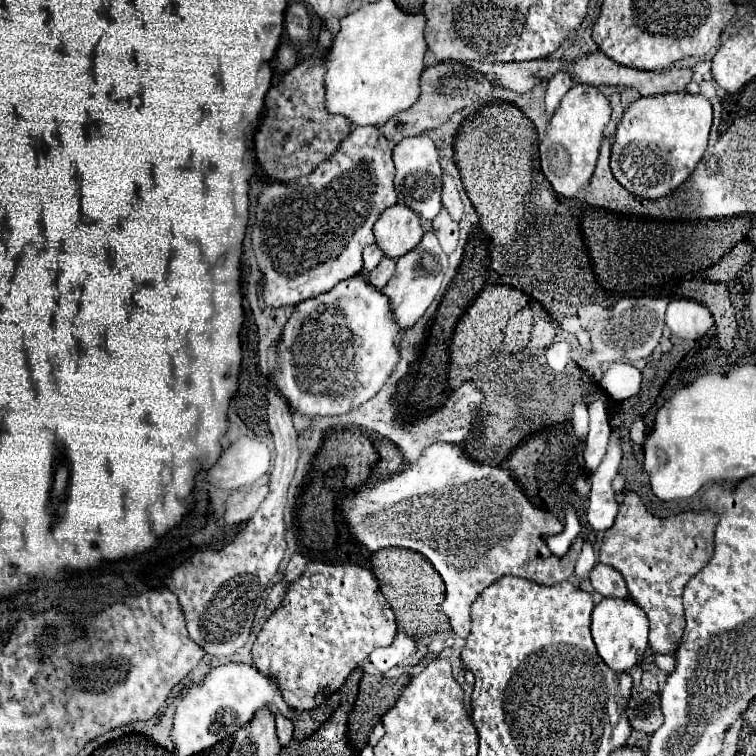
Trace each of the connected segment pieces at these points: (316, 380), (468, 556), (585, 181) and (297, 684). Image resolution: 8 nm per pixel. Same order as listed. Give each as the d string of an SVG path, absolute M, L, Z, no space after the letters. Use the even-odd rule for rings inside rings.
M361 273L321 297L295 305L279 343L277 385L287 397L295 429L303 433L317 417L345 415L379 393L395 371L401 353L393 307Z
M431 443L419 449L415 461L407 463L403 456L403 467L413 465L391 479L343 499L341 509L349 531L363 549L405 547L425 555L433 563L447 587L443 609L459 637L465 639L469 635L473 599L495 579L519 575L541 585L555 585L573 575L581 541L575 539L565 557L551 555L545 537L561 533L563 523L547 509L533 505L511 471L479 463L459 443Z
M573 85L555 115L549 121L549 131L545 141L539 145L541 169L551 183L551 187L563 197L575 197L583 187L589 185L593 169L599 157L599 147L603 141L603 131L611 121L609 99L591 85Z
M313 561L309 563L309 569L289 585L283 603L277 607L277 611L273 611L273 615L259 631L251 655L253 665L261 673L273 673L273 677L279 679L285 701L293 709L305 711L325 703L345 683L349 673L371 655L371 651L391 645L395 633L395 615L379 591L375 577L367 569L351 563L329 565Z

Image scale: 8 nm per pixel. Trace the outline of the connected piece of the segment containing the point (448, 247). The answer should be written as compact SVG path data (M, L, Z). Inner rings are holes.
M441 209L441 213L433 219L433 231L435 231L443 251L447 255L451 255L457 247L457 241L459 241L459 223L453 221L449 217L449 213L445 213L445 209Z

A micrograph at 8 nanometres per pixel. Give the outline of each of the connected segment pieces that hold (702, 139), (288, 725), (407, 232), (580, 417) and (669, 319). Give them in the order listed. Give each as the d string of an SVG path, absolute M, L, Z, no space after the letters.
M679 91L679 93L651 95L637 99L625 111L623 119L617 125L617 137L611 147L611 171L615 179L637 197L659 199L669 195L687 181L687 177L695 171L695 167L703 159L703 153L707 149L711 119L713 119L713 109L703 95L691 95L687 91Z
M275 713L275 723L277 723L277 737L279 737L279 743L285 747L289 745L291 737L293 737L293 723L283 717L281 713Z
M393 205L375 223L375 239L385 257L399 259L417 247L423 237L421 219L407 205Z
M579 403L573 407L573 419L571 419L571 427L573 427L573 437L577 441L583 441L589 433L589 411L585 403Z
M675 299L667 307L665 323L673 335L683 339L697 339L703 337L707 329L713 325L713 315L707 307L695 301Z

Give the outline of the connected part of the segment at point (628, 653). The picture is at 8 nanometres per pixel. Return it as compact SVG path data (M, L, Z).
M605 597L593 609L591 635L593 635L599 655L613 671L619 671L619 673L629 671L633 665L641 661L645 647L647 647L647 631L649 631L649 623L647 623L645 611L629 597L625 599Z

